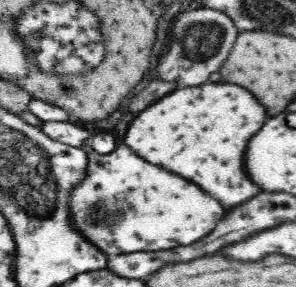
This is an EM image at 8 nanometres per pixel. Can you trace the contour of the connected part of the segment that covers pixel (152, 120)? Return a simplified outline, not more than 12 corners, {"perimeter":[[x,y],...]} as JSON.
{"perimeter":[[228,83],[176,89],[124,143],[226,209],[258,195],[266,111]]}

